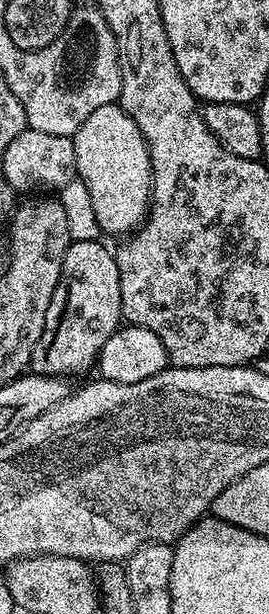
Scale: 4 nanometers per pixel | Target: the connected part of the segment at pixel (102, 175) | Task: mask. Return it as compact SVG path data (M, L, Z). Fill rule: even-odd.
M118 102L101 105L101 109L85 117L85 125L77 129L73 140L77 178L89 189L100 232L126 237L142 227L151 201L151 158L133 117L125 114Z

